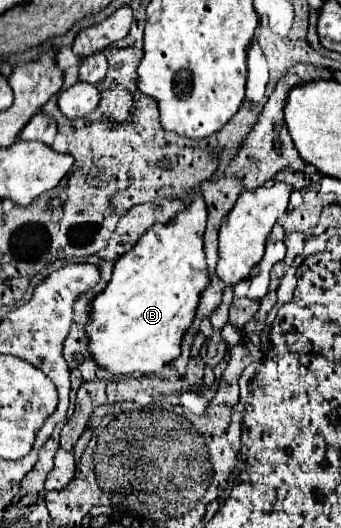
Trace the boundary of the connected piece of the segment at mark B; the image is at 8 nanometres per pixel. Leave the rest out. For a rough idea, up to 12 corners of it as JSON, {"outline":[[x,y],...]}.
{"outline":[[194,196],[152,226],[92,302],[114,374],[180,354],[208,286]]}

